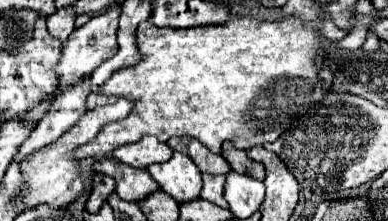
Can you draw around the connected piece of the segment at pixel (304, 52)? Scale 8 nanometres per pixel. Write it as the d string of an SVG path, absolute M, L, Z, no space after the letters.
M232 16L232 18L230 18L228 22L224 22L224 24L208 24L208 26L196 26L196 28L158 28L158 26L154 26L150 20L142 22L142 24L138 26L138 30L136 30L136 40L138 40L138 48L142 50L144 60L142 60L140 64L132 66L132 68L118 70L114 76L110 76L110 80L106 82L106 86L100 90L100 94L90 94L90 96L88 96L88 102L86 102L88 110L94 108L94 106L100 106L100 104L108 104L108 102L112 102L112 100L116 100L116 98L132 98L132 100L136 100L136 106L134 106L134 110L128 114L128 118L106 124L106 126L102 128L102 132L98 134L98 138L92 140L92 142L88 142L88 144L84 144L84 146L76 152L76 156L78 156L78 158L104 156L104 154L116 150L118 146L124 146L124 144L128 144L128 142L138 142L138 140L140 140L142 136L146 136L146 134L152 134L152 136L156 136L156 138L162 140L162 142L166 142L166 140L172 138L172 136L190 136L190 138L200 140L210 152L220 152L224 140L230 140L230 142L232 142L234 146L238 146L240 150L250 150L250 148L256 146L256 144L274 142L274 140L282 134L282 130L290 128L290 122L296 122L298 116L306 114L306 112L310 110L310 106L318 104L328 92L332 92L332 88L330 88L330 90L322 88L322 80L318 78L318 74L320 74L318 56L324 54L324 40L326 40L326 38L322 38L322 34L320 34L320 26L322 26L322 20L320 20L320 18L314 20L314 22L304 22L304 20L300 20L298 16L286 16L286 18L278 20L278 22L256 20L256 18L250 18L250 16Z

